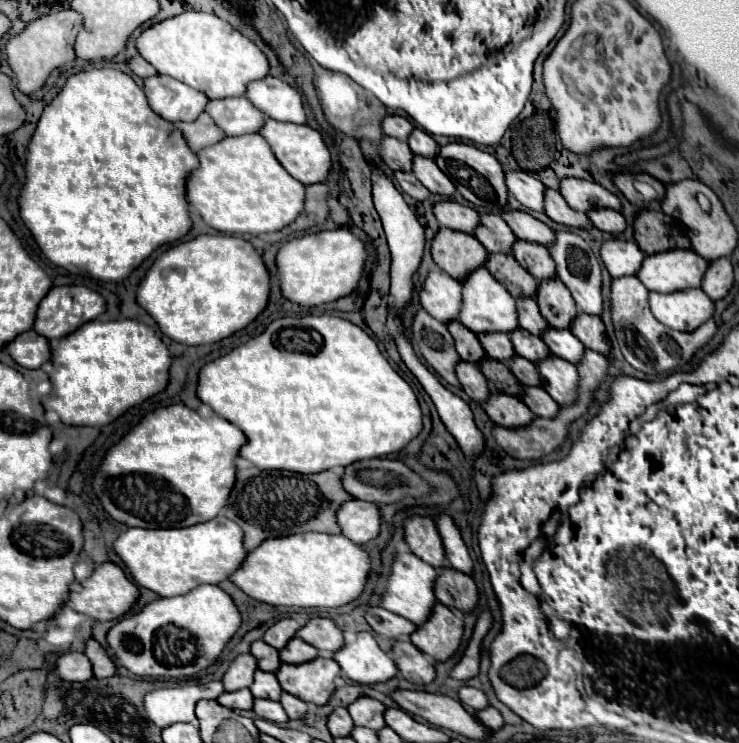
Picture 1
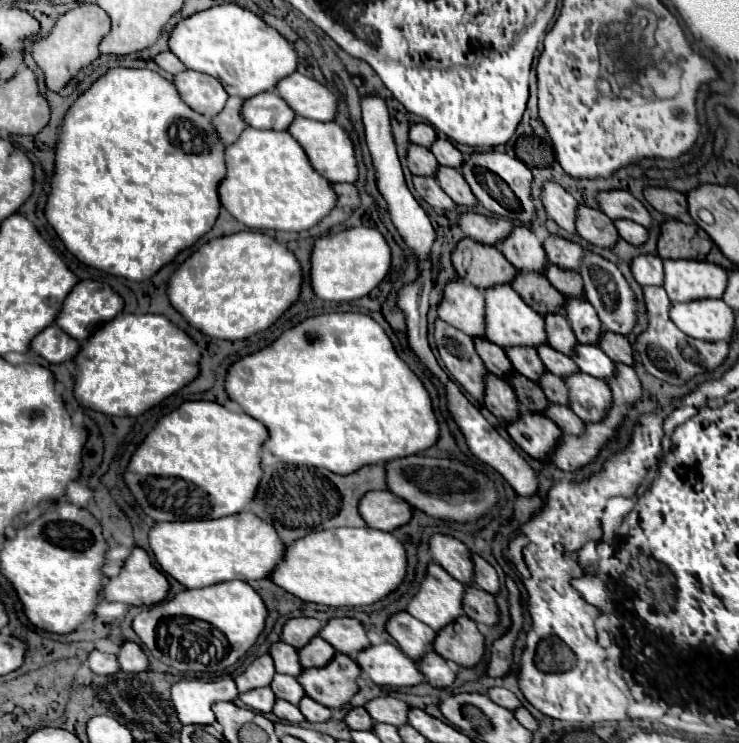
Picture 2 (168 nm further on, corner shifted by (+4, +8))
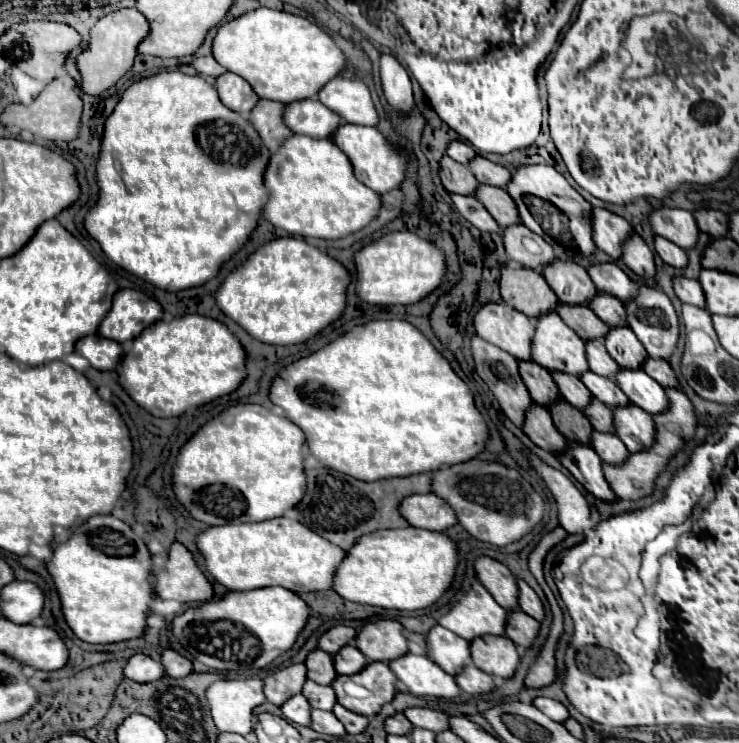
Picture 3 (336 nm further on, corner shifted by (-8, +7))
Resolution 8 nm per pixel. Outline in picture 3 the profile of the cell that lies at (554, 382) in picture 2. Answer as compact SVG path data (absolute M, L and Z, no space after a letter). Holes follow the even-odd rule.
M592 398L592 402L582 410L584 416L592 422L592 426L600 432L614 432L612 430L612 410L604 406L598 398Z

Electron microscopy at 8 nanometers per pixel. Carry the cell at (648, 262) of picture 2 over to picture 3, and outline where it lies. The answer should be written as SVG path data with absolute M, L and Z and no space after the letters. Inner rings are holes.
M674 276L672 286L674 286L676 296L682 302L688 302L688 304L704 308L704 294L702 294L702 288L700 288L698 280L690 280L686 276Z

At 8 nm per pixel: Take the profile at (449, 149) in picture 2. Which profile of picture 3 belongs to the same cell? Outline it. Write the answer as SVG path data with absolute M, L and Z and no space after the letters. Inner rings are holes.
M476 156L472 158L472 162L468 164L468 168L472 170L472 174L476 174L476 180L482 182L482 184L490 184L490 186L498 186L498 188L504 188L510 180L510 170L482 158L482 156Z

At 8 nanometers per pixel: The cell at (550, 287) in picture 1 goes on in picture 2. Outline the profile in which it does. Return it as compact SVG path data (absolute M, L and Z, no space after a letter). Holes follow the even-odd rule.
M586 299L584 301L568 301L568 305L564 307L564 315L568 317L568 321L572 321L572 329L580 343L598 345L604 329L602 329L596 309Z

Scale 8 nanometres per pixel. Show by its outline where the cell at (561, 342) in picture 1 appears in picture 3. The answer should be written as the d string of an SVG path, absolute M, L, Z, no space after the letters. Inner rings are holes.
M620 368L612 380L620 386L620 390L624 390L624 394L628 394L632 404L636 402L636 406L642 406L650 414L658 414L664 406L668 406L664 388L642 370Z

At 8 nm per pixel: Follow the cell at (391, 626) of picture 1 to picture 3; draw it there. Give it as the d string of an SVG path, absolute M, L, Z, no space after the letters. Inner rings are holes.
M438 624L432 626L430 632L426 634L426 646L428 658L448 674L456 674L464 664L470 662L468 640L456 636L454 632Z

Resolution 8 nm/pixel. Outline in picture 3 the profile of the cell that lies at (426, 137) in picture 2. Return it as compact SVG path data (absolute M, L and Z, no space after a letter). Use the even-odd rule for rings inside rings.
M450 140L450 142L448 142L448 148L446 148L446 154L448 154L450 158L454 158L456 162L460 162L460 164L468 164L468 162L476 156L474 148L468 146L468 144L462 142L462 140Z

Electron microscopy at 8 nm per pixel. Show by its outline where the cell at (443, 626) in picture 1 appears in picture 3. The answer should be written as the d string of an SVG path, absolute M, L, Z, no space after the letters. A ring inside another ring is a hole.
M482 636L470 642L472 662L490 676L510 678L518 668L518 652L506 636Z

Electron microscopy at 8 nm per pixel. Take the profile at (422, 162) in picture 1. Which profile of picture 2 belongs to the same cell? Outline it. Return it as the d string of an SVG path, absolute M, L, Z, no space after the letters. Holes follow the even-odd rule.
M440 167L440 177L436 177L436 181L448 193L448 197L452 197L458 205L474 207L478 203L478 199L474 197L470 185L466 183L466 179L462 177L460 171L448 169L448 167Z

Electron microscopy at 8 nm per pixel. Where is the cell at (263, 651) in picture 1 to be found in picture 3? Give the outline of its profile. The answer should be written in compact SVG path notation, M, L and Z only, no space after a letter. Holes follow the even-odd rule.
M312 650L306 656L304 666L308 670L308 678L318 684L330 684L336 678L336 670L332 666L332 656L322 650Z

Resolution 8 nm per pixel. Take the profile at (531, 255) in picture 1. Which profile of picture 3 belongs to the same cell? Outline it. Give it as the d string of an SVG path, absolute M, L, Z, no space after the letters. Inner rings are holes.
M596 292L594 298L590 298L588 308L596 312L600 320L604 320L608 326L624 326L624 306L618 298L612 298L610 294Z

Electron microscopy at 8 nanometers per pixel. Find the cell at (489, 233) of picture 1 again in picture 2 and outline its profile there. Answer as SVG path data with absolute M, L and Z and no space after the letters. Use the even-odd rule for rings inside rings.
M516 227L512 237L500 245L500 251L516 265L516 269L524 273L540 273L544 275L548 265L548 255L544 251L542 241L526 227Z

